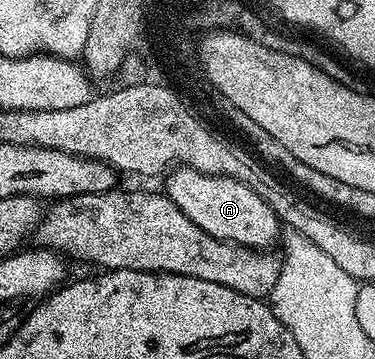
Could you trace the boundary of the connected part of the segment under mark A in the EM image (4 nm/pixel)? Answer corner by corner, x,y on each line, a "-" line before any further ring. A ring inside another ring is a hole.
177,166
167,176
166,194
198,229
210,233
210,237
221,239
223,243
236,243
240,247
253,249
271,248
276,234
282,231
274,209
254,193
254,189
236,179
225,179
223,175
207,175
193,167
-
172,175
172,176
171,176
-
169,178
169,179
168,179

